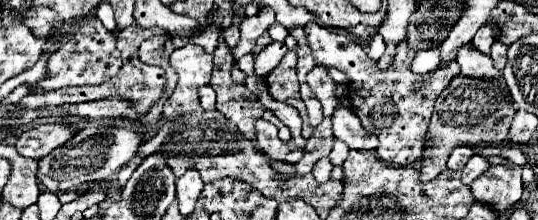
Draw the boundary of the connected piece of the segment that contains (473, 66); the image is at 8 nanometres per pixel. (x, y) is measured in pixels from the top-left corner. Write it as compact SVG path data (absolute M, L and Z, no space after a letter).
M469 44L463 46L459 50L459 56L457 56L457 62L461 66L461 74L467 76L467 78L487 78L491 80L493 84L499 84L503 90L505 90L505 96L507 96L507 102L513 102L511 96L509 96L509 90L507 90L507 84L501 76L501 72L491 64L491 58L487 54L481 54L481 52L475 52Z

